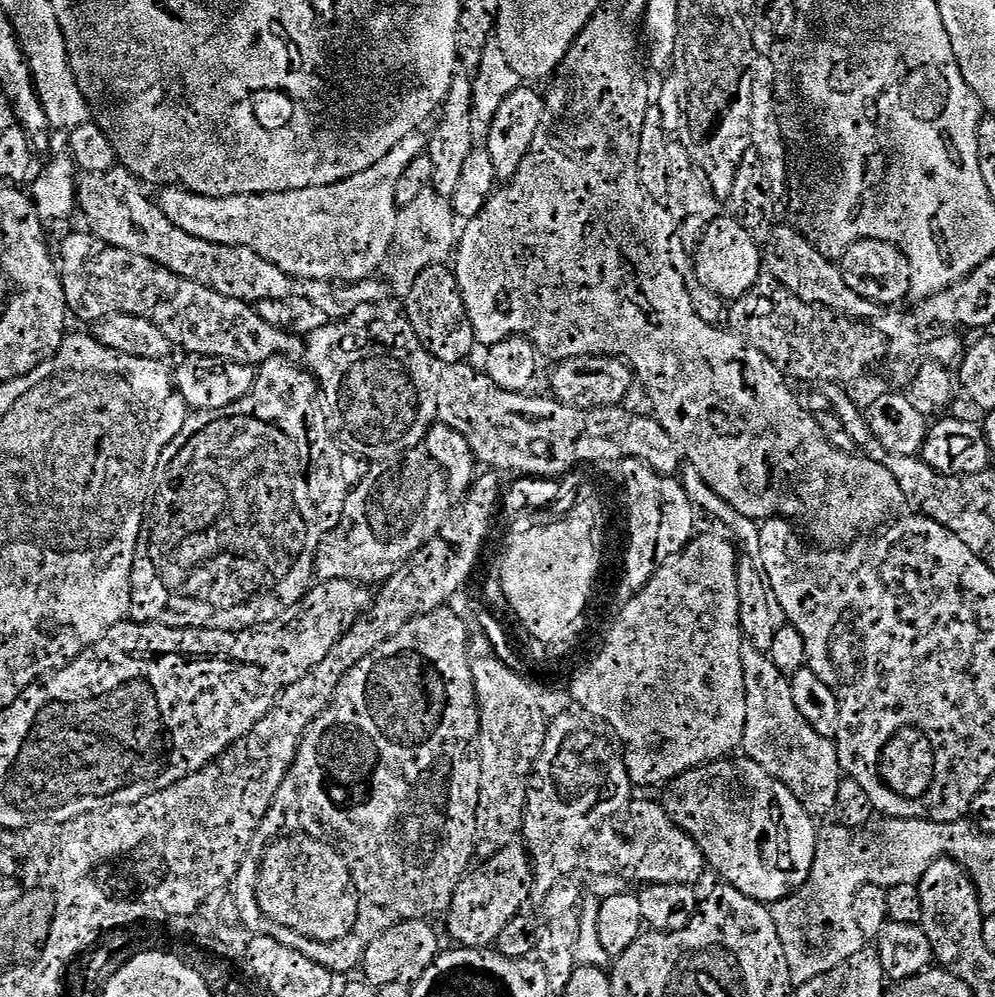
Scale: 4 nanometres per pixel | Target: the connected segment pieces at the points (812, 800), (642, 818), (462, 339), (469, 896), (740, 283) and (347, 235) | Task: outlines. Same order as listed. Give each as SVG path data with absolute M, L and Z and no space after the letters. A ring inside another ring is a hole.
M745 646L742 650L742 664L746 686L743 755L758 762L762 770L782 782L782 786L786 786L786 790L790 790L790 794L798 798L798 802L807 810L809 816L831 817L836 811L838 786L842 779L835 743L822 738L822 734L818 734L818 730L814 730L814 726L810 726L810 722L806 722L802 714L798 714L789 677L776 671L775 664L768 654Z
M640 798L633 799L632 803L628 805L624 811L619 812L614 818L610 818L604 822L601 828L597 828L592 840L588 844L588 868L596 876L613 876L616 880L633 880L637 886L647 886L653 884L687 884L691 886L698 885L700 879L703 878L704 872L706 873L706 861L704 859L704 851L698 847L694 842L694 838L690 838L690 834L686 834L686 830L682 830L670 818L670 814L664 809L663 803L652 800L640 800Z
M447 263L435 264L422 274L410 286L410 294L403 301L406 319L418 338L428 347L434 356L447 358L452 362L460 362L476 344L476 335L472 332L470 318L464 309L460 287L456 281L456 273ZM449 332L449 336L444 336Z
M523 843L508 844L498 854L477 863L454 890L446 919L448 936L453 945L461 948L491 949L502 930L525 911L528 899L534 896L532 859Z
M717 218L707 225L704 237L700 240L700 249L694 252L695 283L706 286L706 290L714 290L725 300L731 302L742 298L762 275L762 248L755 240L753 233L742 227L735 218Z
M407 143L394 146L394 150L390 150L390 154L382 158L382 162L374 162L370 170L354 174L354 178L330 186L230 198L206 198L202 194L168 186L161 191L164 193L158 196L158 203L166 218L170 218L170 222L174 222L178 230L186 230L186 234L194 234L194 238L202 238L206 242L222 246L252 248L259 256L278 266L278 270L282 270L287 276L296 277L297 280L331 280L355 284L358 280L375 277L379 273L376 271L379 268L381 271L382 265L387 261L388 251L394 242L395 215L368 216L368 208L393 203L398 177L412 161L408 147Z

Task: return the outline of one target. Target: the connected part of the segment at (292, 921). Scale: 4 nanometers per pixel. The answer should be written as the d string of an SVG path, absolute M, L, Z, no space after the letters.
M284 834L271 841L260 864L260 877L256 880L256 904L260 912L277 929L297 932L311 940L325 944L338 938L346 938L354 930L358 918L358 890L346 862L326 842L315 840L303 834Z

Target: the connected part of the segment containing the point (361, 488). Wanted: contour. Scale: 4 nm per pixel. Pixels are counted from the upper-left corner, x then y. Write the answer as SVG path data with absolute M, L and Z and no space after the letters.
M423 447L413 448L394 460L373 463L369 468L372 469L349 491L338 526L323 533L314 565L317 581L345 580L365 586L383 585L412 555L422 550L426 542L433 540L448 521L448 514L454 507L454 497L448 491L446 474Z

